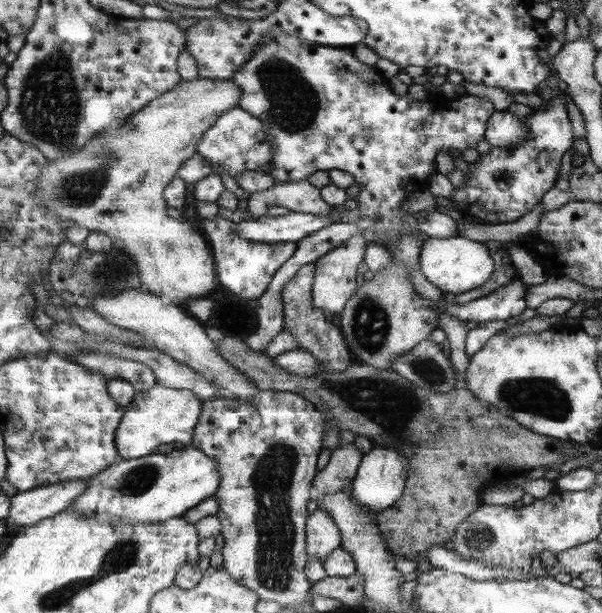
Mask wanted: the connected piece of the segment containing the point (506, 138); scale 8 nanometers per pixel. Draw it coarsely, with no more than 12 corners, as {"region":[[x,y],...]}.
{"region":[[493,110],[485,126],[491,147],[525,141],[524,118],[508,110]]}

